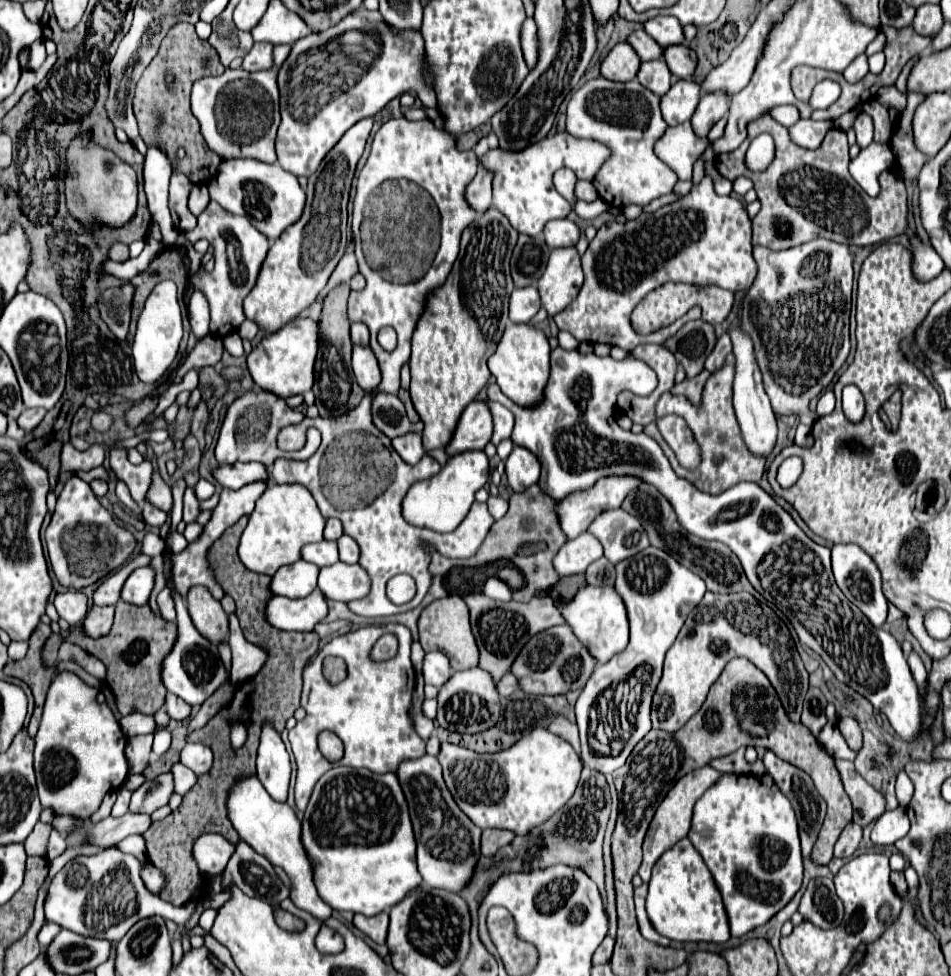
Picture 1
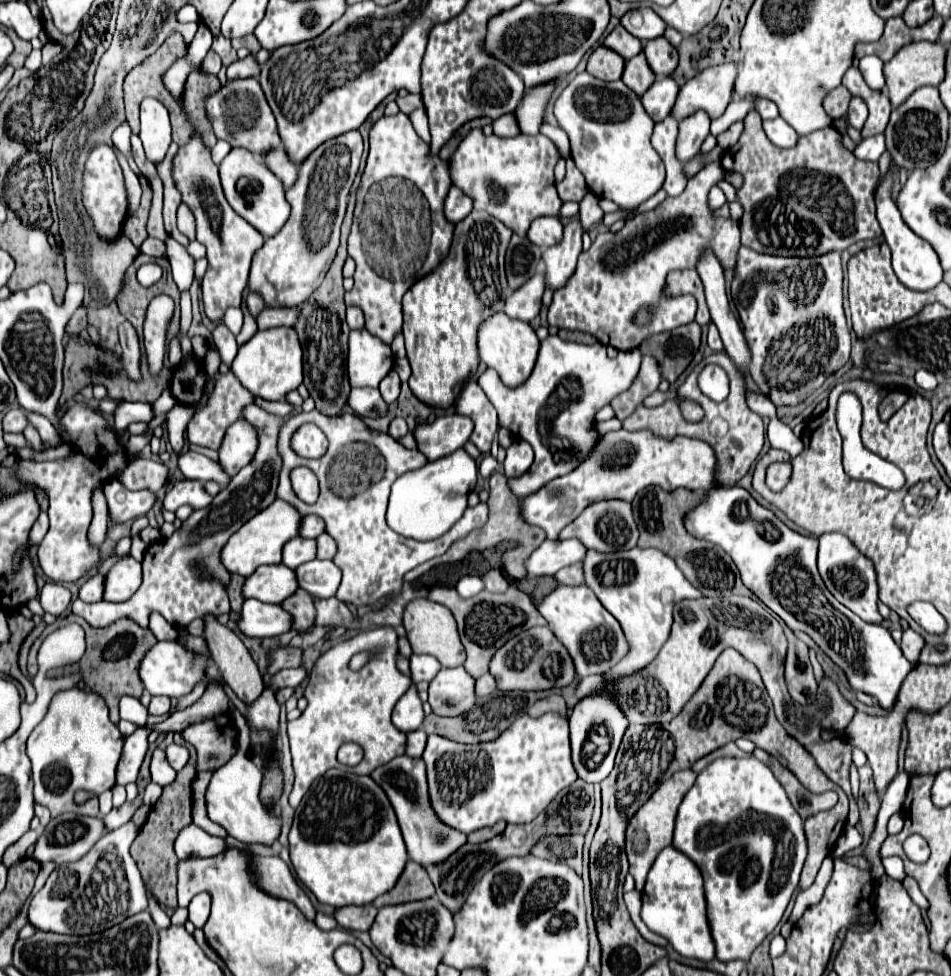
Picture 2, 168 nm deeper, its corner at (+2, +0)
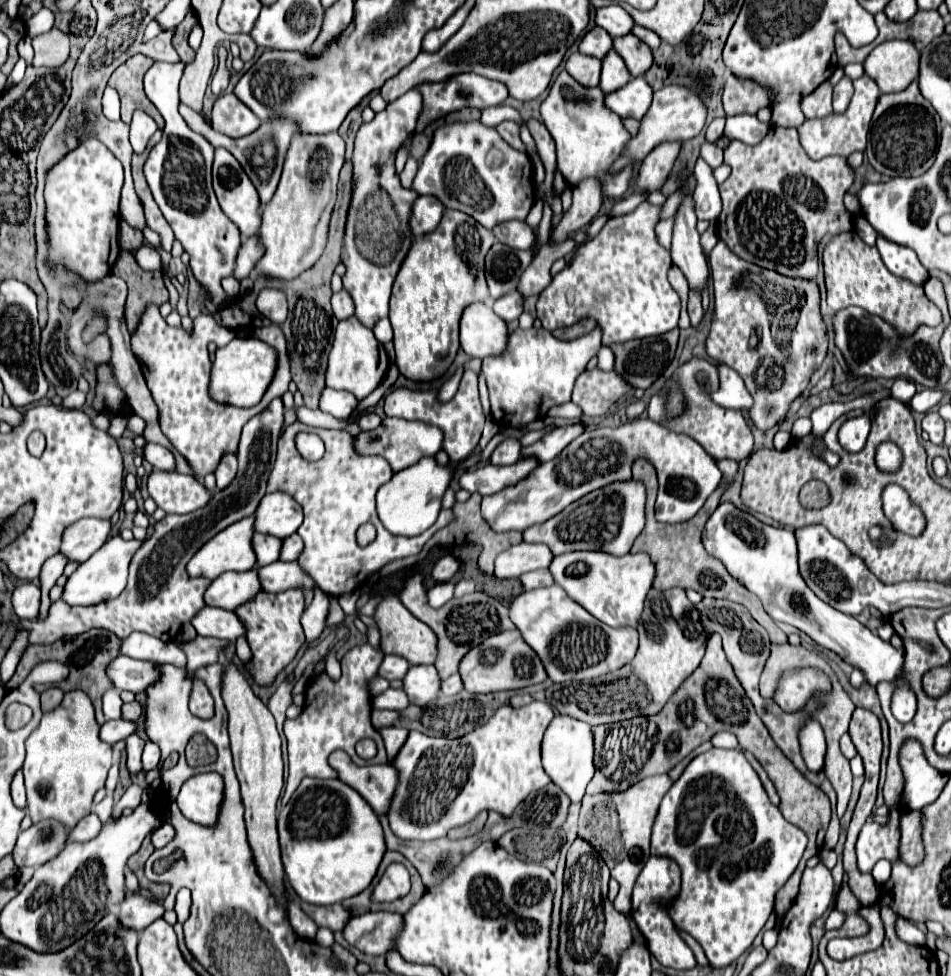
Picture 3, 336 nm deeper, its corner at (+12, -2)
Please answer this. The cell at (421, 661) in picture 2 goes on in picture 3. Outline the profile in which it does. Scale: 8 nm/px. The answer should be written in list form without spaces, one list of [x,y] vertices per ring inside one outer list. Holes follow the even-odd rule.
[[[384,655],[382,659],[382,665],[378,667],[378,675],[388,679],[388,681],[394,681],[394,679],[402,679],[408,671],[410,663],[402,657],[394,657],[394,655]]]

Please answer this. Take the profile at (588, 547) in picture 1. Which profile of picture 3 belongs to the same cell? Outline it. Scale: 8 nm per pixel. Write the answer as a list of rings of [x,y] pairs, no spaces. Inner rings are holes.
[[[518,543],[502,551],[494,561],[496,579],[512,579],[534,569],[546,569],[552,561],[550,549],[540,543]]]

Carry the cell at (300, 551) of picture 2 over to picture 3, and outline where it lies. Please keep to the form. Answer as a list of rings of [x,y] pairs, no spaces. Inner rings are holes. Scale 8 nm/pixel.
[[[254,531],[256,565],[258,567],[264,567],[264,565],[270,565],[270,563],[278,561],[280,545],[282,545],[282,541],[278,537],[270,537],[270,535],[262,535],[262,533],[256,533]]]

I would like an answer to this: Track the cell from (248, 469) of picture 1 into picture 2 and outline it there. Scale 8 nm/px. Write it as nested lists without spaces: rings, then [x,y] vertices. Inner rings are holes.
[[[194,451],[182,453],[178,459],[178,465],[186,479],[196,479],[202,483],[216,481],[220,487],[226,487],[232,481],[228,479],[228,475],[224,475],[224,469],[220,467],[218,461],[212,461],[210,457],[194,453]]]

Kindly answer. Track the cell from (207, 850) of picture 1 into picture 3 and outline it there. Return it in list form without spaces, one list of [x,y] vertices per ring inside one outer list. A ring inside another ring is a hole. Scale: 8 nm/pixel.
[[[162,823],[162,825],[152,833],[152,845],[154,845],[156,849],[160,849],[160,847],[164,847],[172,837],[174,837],[174,829],[172,829],[168,823]]]

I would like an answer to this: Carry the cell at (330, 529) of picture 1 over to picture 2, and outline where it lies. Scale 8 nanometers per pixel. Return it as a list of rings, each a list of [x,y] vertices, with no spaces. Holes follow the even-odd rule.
[[[308,515],[302,519],[302,529],[300,529],[300,535],[302,537],[312,537],[316,539],[316,535],[322,535],[324,533],[324,521],[316,515]]]

